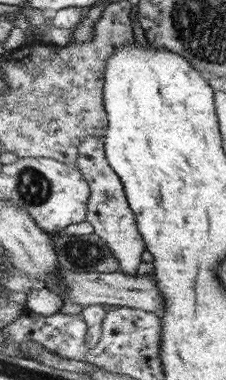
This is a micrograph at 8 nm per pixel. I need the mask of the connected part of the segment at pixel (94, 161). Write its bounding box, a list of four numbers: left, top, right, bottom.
[74,135,147,275]

